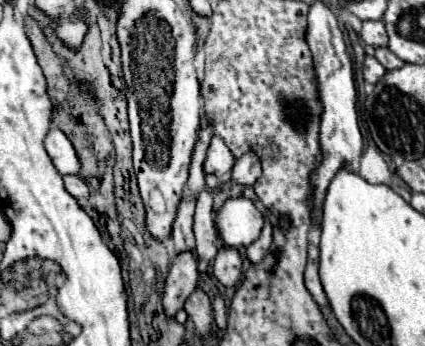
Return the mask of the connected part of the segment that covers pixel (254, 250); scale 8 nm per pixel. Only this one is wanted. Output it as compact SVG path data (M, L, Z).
M265 220L265 226L263 226L263 230L261 230L261 236L247 248L247 258L253 262L253 264L257 264L257 262L261 262L261 258L267 254L267 250L269 250L269 246L271 246L271 224Z

